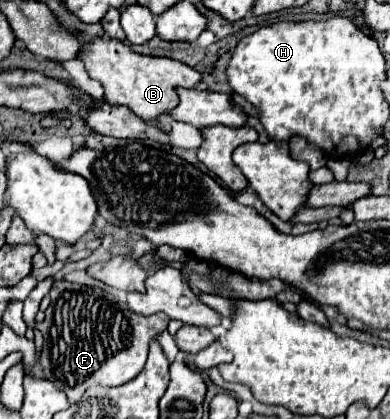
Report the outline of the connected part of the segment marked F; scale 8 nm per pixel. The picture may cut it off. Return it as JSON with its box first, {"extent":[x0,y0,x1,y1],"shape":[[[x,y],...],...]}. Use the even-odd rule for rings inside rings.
{"extent":[37,281,171,403],"shape":[[[55,281],[49,297],[51,305],[45,311],[45,321],[37,325],[45,339],[39,363],[43,365],[45,377],[53,381],[57,389],[65,391],[69,403],[77,403],[87,387],[123,385],[141,373],[149,343],[157,333],[163,333],[171,321],[163,313],[141,317],[111,291],[69,281]]]}

